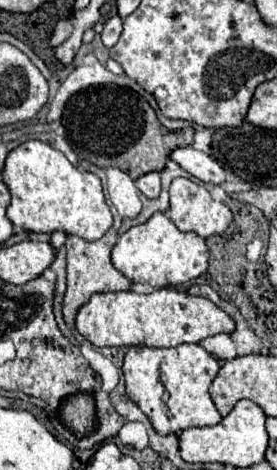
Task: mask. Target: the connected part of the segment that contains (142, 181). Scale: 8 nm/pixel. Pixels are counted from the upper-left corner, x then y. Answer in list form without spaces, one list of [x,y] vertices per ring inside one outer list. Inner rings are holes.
[[[156,171],[138,177],[134,183],[136,183],[136,187],[138,187],[146,197],[150,197],[150,199],[158,197],[158,193],[160,193],[160,175],[158,175]]]

